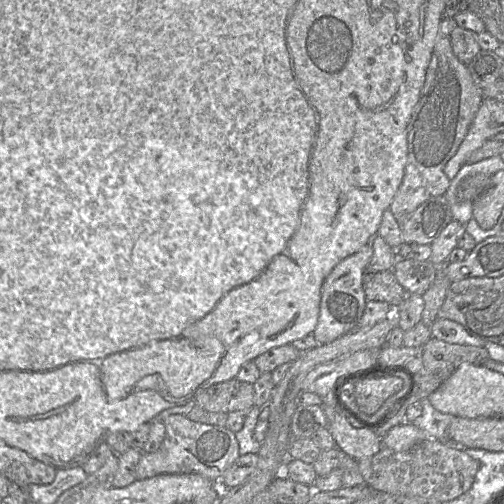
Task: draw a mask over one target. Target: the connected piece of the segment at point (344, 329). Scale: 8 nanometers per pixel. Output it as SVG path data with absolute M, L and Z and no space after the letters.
M371 243L339 262L325 278L321 287L320 313L313 336L318 344L327 344L355 329L366 304L362 286L363 274L373 255Z

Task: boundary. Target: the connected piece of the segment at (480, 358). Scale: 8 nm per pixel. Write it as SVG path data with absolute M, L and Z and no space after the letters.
M430 337L421 348L421 357L423 366L415 373L413 393L420 401L436 391L462 363L481 364L489 353L484 346L451 344Z

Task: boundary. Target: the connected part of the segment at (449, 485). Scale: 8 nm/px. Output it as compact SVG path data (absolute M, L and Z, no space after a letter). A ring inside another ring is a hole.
M429 437L405 452L382 447L375 455L358 460L359 471L365 484L373 489L407 497L435 499L440 503L466 493L471 488L480 466L478 460L465 452Z

